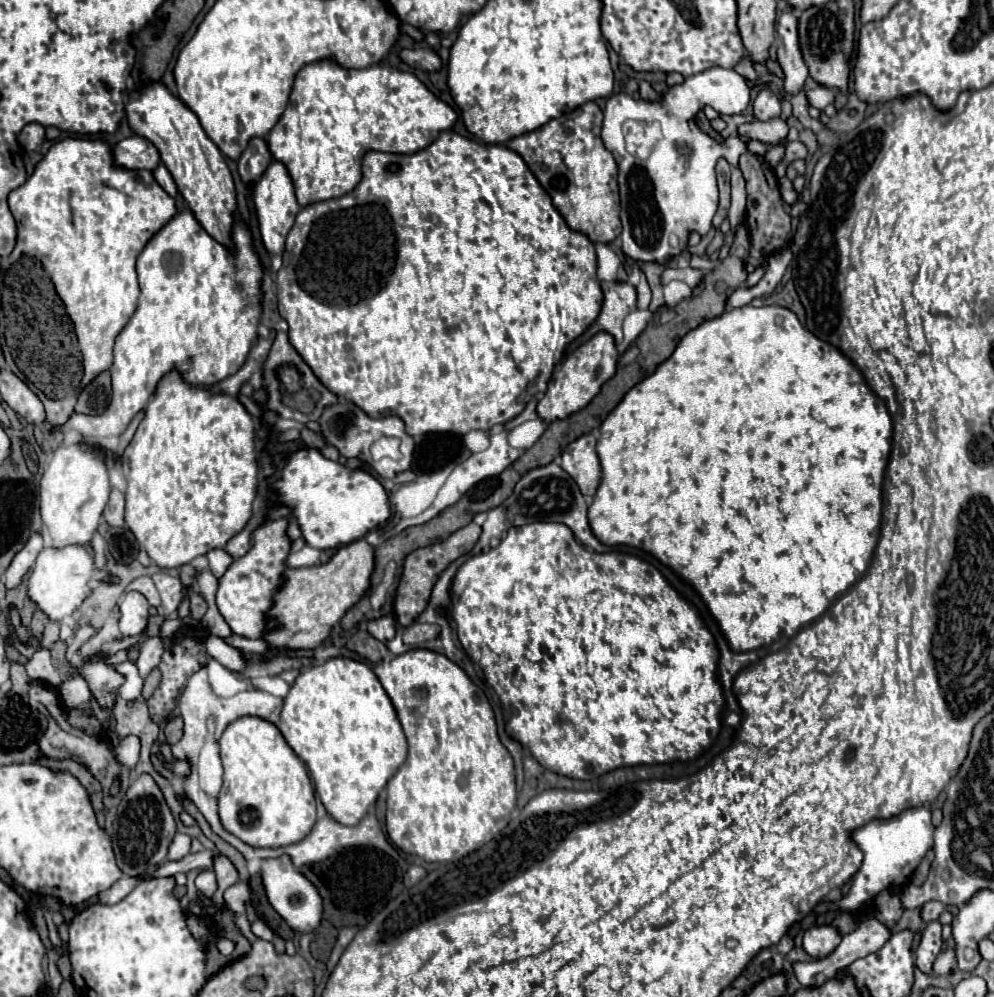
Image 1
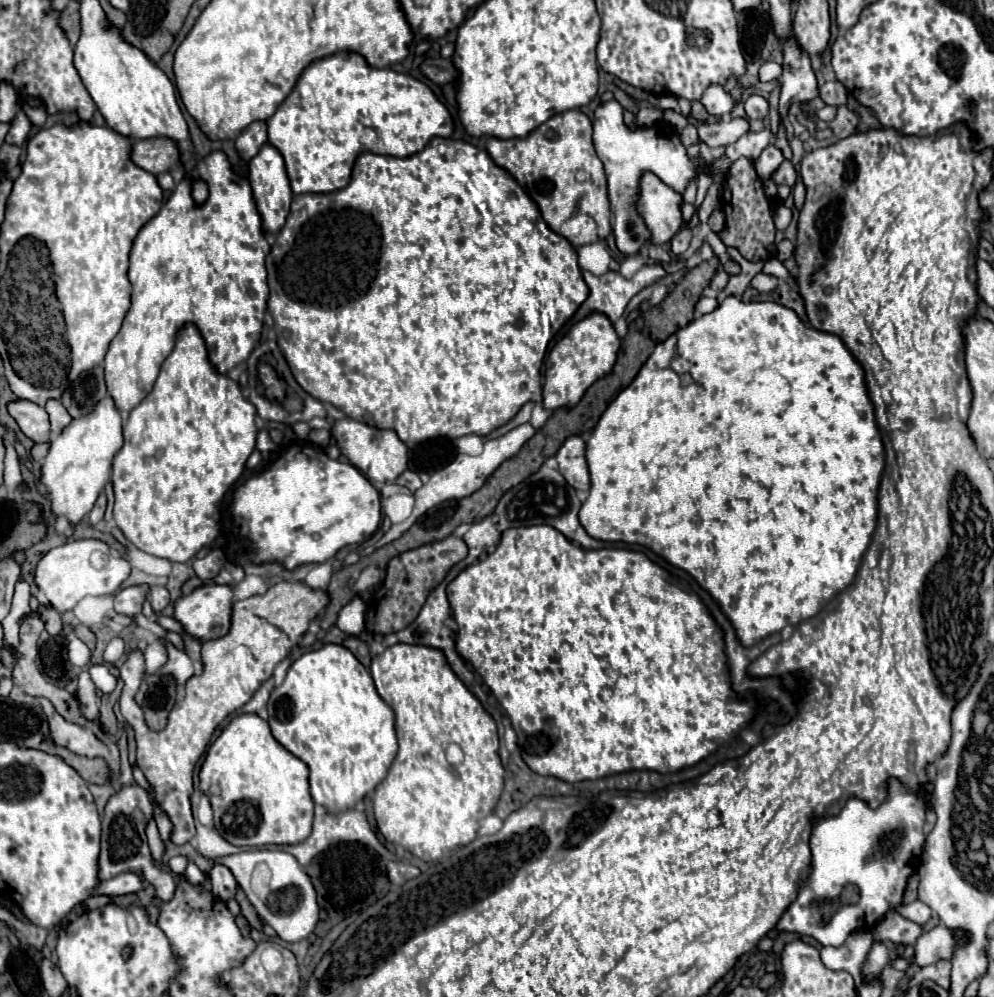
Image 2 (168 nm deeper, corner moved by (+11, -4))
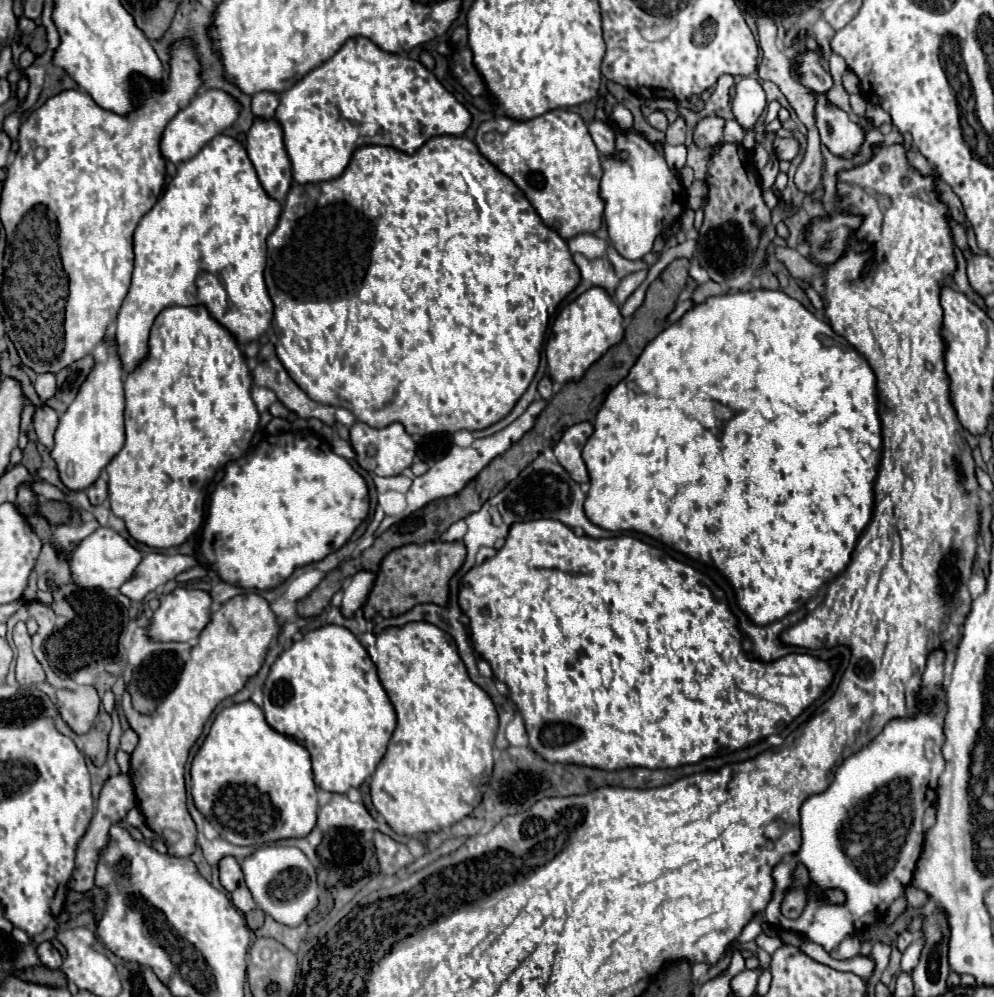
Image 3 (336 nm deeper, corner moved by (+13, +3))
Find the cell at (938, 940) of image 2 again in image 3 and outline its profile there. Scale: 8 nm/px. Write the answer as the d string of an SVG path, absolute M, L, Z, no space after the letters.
M920 934L906 950L904 950L904 956L902 956L902 970L904 972L912 972L914 970L914 966L918 964L918 960L920 960L920 952L922 952L922 948L924 948L924 934Z

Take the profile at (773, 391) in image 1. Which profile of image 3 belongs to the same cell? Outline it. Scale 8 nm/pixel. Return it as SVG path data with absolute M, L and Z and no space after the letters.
M750 290L750 292L736 292L736 294L724 294L724 296L712 296L702 304L696 304L692 310L688 310L678 322L670 324L666 330L662 330L640 354L640 358L636 360L636 364L630 368L630 374L618 384L614 386L602 408L596 414L596 422L594 422L594 432L588 438L584 450L582 450L582 458L588 466L588 474L590 474L590 490L586 494L586 502L584 502L584 512L588 516L588 520L604 530L612 530L612 532L624 532L624 530L634 530L640 534L646 534L654 540L664 542L666 546L690 556L696 562L704 562L704 564L712 564L724 574L724 578L730 582L730 586L734 588L736 594L736 602L738 608L750 618L750 622L758 624L758 626L766 626L772 624L784 616L788 616L790 612L800 610L810 598L814 598L820 588L824 588L828 582L832 582L840 572L844 572L844 568L850 562L852 550L860 538L860 534L864 532L864 528L868 526L870 518L872 518L872 508L874 508L874 480L878 474L878 466L880 466L880 456L882 456L882 434L880 434L880 418L878 418L878 404L876 404L876 378L872 368L868 366L866 358L852 348L842 336L838 336L832 326L820 318L816 318L812 312L808 312L798 300L786 296L784 292L774 292L774 290Z

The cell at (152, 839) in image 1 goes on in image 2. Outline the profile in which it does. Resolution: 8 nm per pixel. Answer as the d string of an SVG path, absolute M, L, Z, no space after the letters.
M124 785L118 793L114 793L108 799L104 819L102 819L102 847L98 855L98 879L106 881L124 871L140 871L144 873L146 881L156 889L156 893L166 897L174 889L174 879L172 875L162 873L154 867L146 833L144 833L146 823L152 819L152 809L154 807L148 799L148 793L140 785Z

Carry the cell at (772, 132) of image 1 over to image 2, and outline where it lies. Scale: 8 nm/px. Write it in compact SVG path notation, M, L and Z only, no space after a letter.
M730 119L730 121L718 121L714 125L700 125L698 127L700 141L708 147L728 147L736 143L744 133L748 133L748 121L746 119Z

